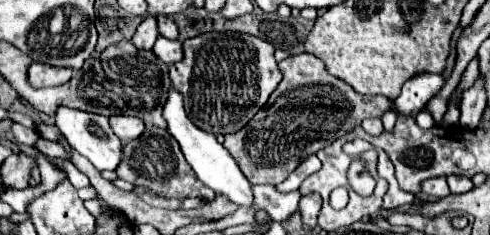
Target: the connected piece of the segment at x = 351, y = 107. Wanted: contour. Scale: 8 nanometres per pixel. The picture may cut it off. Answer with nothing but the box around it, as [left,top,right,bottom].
[224,53,390,185]

